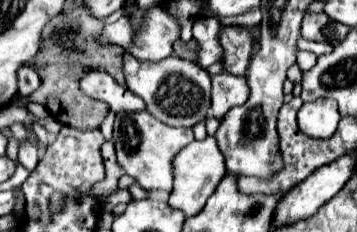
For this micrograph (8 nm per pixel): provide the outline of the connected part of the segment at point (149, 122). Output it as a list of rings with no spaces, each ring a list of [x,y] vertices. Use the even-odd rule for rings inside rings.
[[[119,112],[115,114],[113,142],[117,152],[117,162],[143,190],[171,192],[173,190],[173,156],[179,154],[183,146],[193,142],[191,128],[173,128],[161,124],[149,112]]]

